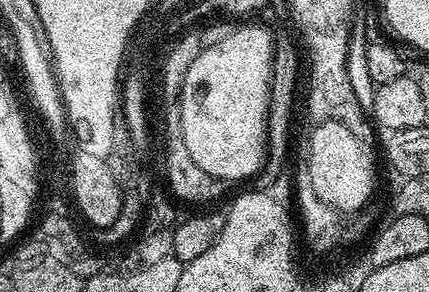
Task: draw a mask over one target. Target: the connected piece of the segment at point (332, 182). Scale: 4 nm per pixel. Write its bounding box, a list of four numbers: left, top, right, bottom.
[307,118,375,214]

